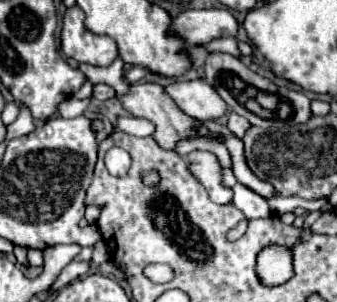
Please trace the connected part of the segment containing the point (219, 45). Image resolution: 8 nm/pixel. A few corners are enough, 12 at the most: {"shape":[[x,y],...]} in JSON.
{"shape":[[234,37],[212,39],[204,43],[208,53],[224,51],[234,57],[238,53],[238,41]]}

